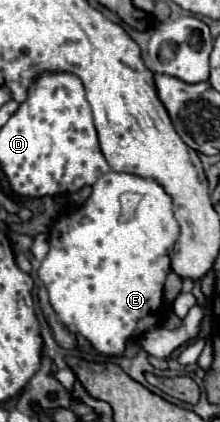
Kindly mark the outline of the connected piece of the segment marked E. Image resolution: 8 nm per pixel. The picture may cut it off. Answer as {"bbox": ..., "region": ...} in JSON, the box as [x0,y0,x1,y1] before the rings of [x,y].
{"bbox":[37,173,178,355],"region":[[[106,173],[102,175],[94,187],[92,187],[92,195],[90,199],[78,207],[78,211],[72,211],[68,215],[62,215],[54,227],[51,227],[49,231],[49,245],[50,251],[48,255],[44,257],[40,269],[38,269],[37,275],[40,277],[40,281],[48,289],[48,295],[50,295],[50,305],[52,309],[56,311],[56,315],[60,317],[62,323],[68,325],[70,331],[74,333],[80,333],[82,337],[86,337],[94,349],[102,355],[120,355],[124,351],[124,345],[126,341],[132,337],[132,335],[140,335],[144,331],[150,331],[154,329],[156,325],[162,323],[164,315],[162,315],[162,285],[164,285],[164,279],[170,271],[170,257],[168,257],[168,251],[172,249],[174,241],[178,239],[178,223],[172,215],[172,201],[170,197],[164,193],[164,189],[154,181],[154,179],[144,179],[144,177],[136,177],[136,175],[128,175],[128,173]]]}

